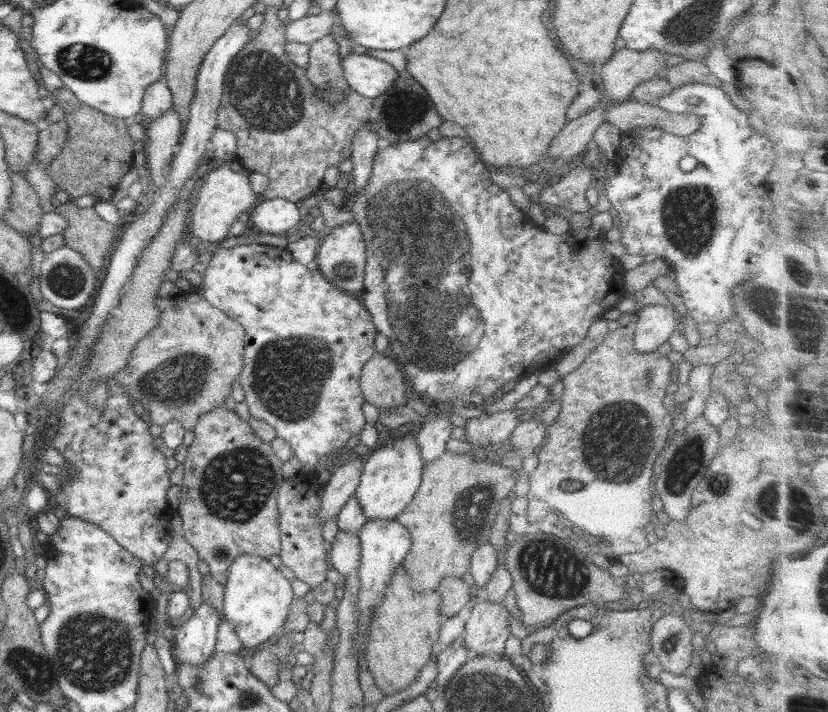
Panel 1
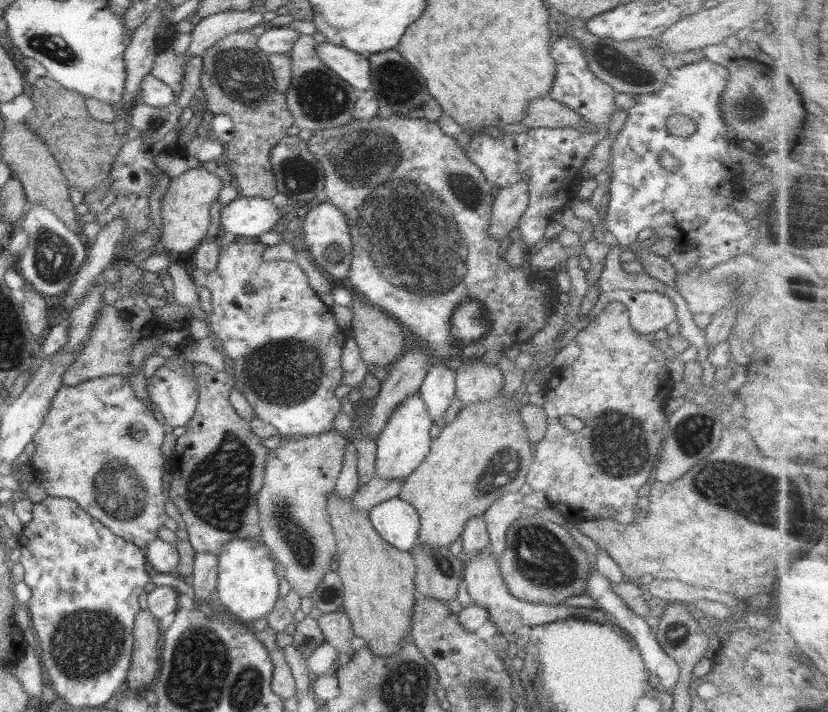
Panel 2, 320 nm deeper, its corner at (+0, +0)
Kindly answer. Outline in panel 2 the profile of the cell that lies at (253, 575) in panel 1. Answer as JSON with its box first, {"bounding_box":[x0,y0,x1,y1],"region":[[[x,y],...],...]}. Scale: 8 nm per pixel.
{"bounding_box":[216,539,279,625],"region":[[[234,539],[225,542],[217,556],[218,576],[216,602],[231,616],[251,625],[274,610],[279,599],[279,579],[268,547],[255,539]]]}

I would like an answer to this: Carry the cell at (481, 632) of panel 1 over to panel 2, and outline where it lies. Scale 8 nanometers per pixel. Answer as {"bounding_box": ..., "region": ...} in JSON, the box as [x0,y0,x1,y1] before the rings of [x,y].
{"bounding_box":[463,553,612,638],"region":[[[476,553],[476,556],[467,558],[465,570],[463,572],[463,581],[467,585],[467,592],[473,601],[473,604],[484,608],[488,612],[490,622],[496,625],[498,633],[503,634],[509,638],[514,638],[519,629],[522,627],[534,627],[540,624],[547,624],[555,622],[556,619],[562,620],[568,617],[580,618],[599,624],[606,624],[612,621],[612,618],[606,616],[602,610],[594,610],[587,606],[584,607],[566,607],[564,604],[560,605],[544,605],[533,604],[519,600],[510,594],[505,582],[500,575],[497,566],[497,560],[492,558],[490,553]]]}

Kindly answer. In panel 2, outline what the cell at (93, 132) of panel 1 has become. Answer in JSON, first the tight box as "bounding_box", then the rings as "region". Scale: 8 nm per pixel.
{"bounding_box":[25,76,124,193],"region":[[[47,76],[34,82],[31,100],[35,108],[28,114],[25,123],[30,132],[46,144],[69,184],[82,193],[97,187],[111,171],[124,138],[116,134],[112,123],[94,120],[87,110],[85,98],[78,92],[64,88]]]}

